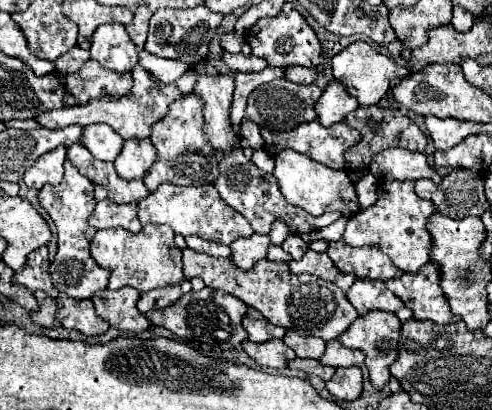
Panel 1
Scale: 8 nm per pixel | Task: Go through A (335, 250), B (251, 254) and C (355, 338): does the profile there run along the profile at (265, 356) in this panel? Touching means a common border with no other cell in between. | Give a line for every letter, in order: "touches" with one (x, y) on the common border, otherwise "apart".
A: apart
B: apart
C: apart

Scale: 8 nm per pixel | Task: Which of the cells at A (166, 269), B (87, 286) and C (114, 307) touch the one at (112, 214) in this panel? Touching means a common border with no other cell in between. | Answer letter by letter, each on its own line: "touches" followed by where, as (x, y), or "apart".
A: touches (122, 229)
B: touches (89, 216)
C: apart

